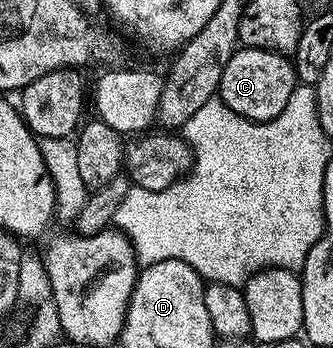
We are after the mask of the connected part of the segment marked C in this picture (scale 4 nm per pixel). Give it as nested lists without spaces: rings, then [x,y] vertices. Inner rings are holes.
[[[240,46],[230,62],[226,62],[226,70],[222,70],[218,98],[230,106],[234,114],[256,124],[265,124],[286,110],[286,102],[290,102],[290,94],[294,94],[297,83],[295,63],[285,53]]]

